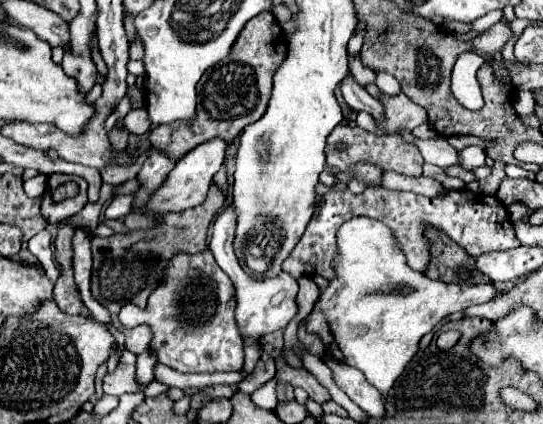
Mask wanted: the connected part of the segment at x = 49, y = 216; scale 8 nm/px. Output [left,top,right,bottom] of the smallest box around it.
[41,174,87,224]

